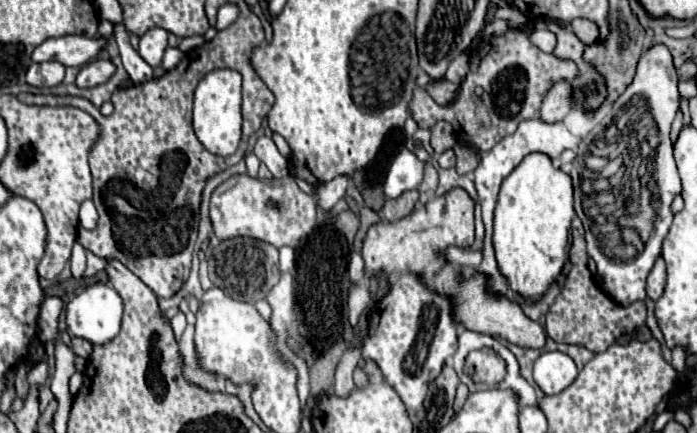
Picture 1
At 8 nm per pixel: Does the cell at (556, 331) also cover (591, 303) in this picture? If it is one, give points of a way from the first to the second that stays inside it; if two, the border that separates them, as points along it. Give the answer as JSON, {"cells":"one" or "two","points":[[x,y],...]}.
{"cells":"one","points":[[578,317]]}

